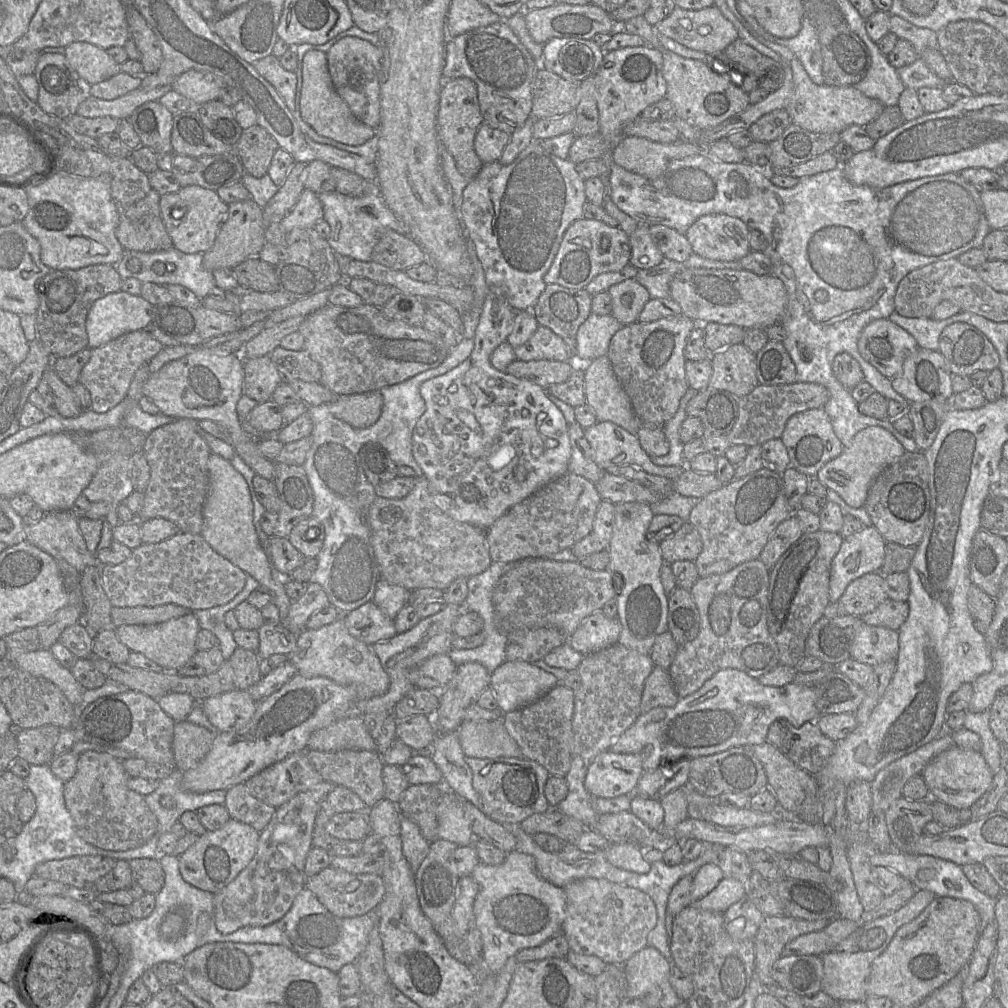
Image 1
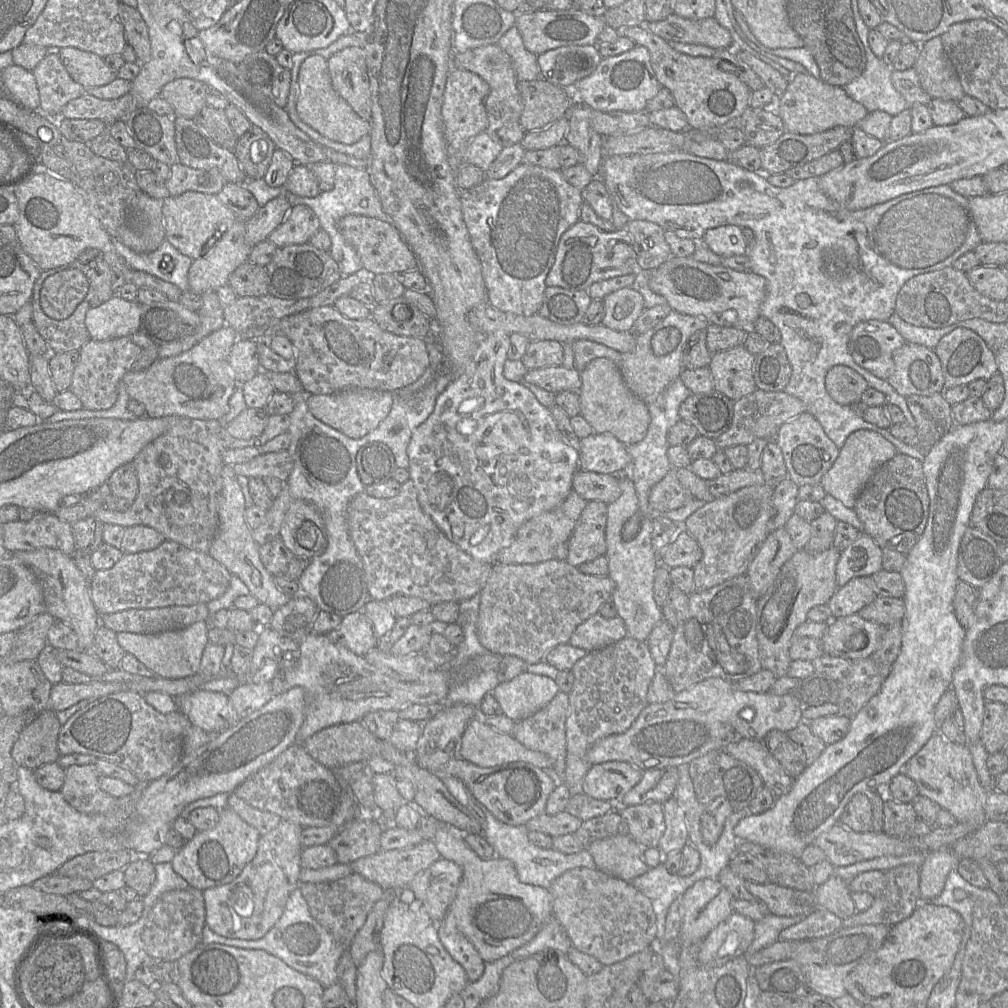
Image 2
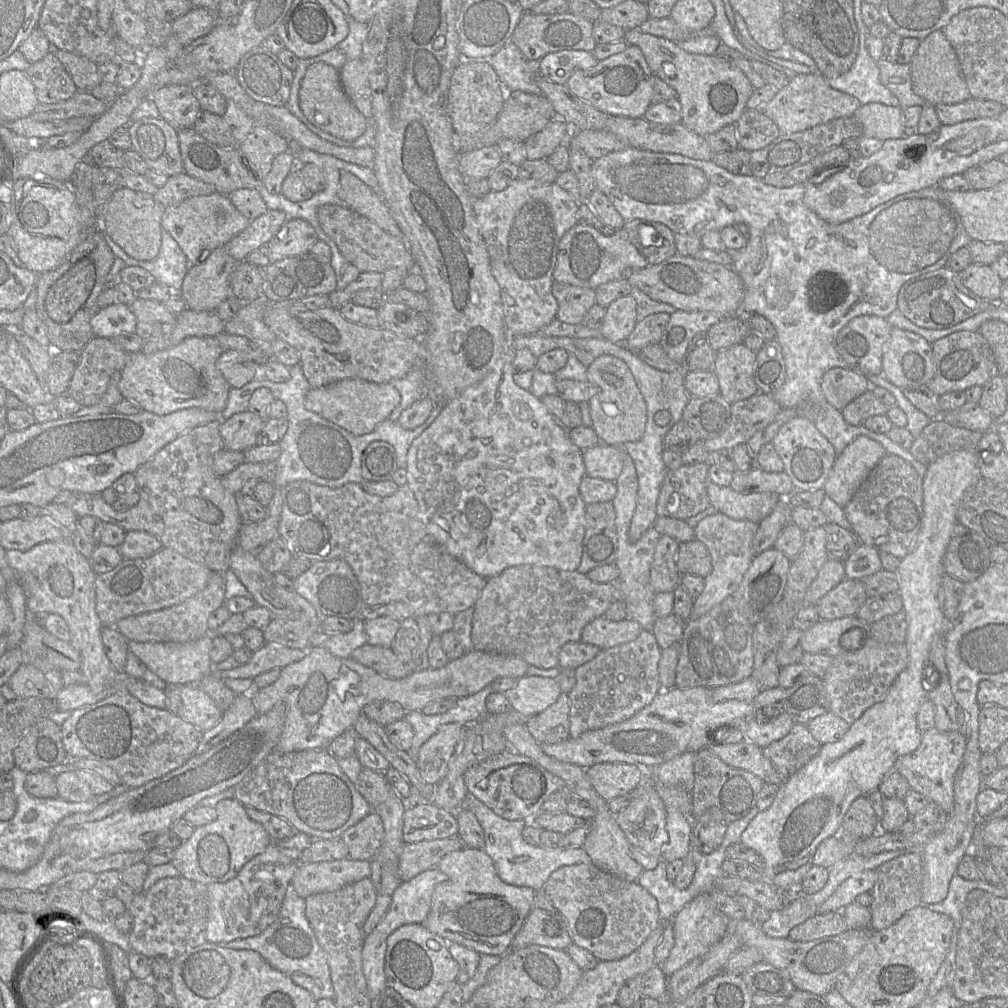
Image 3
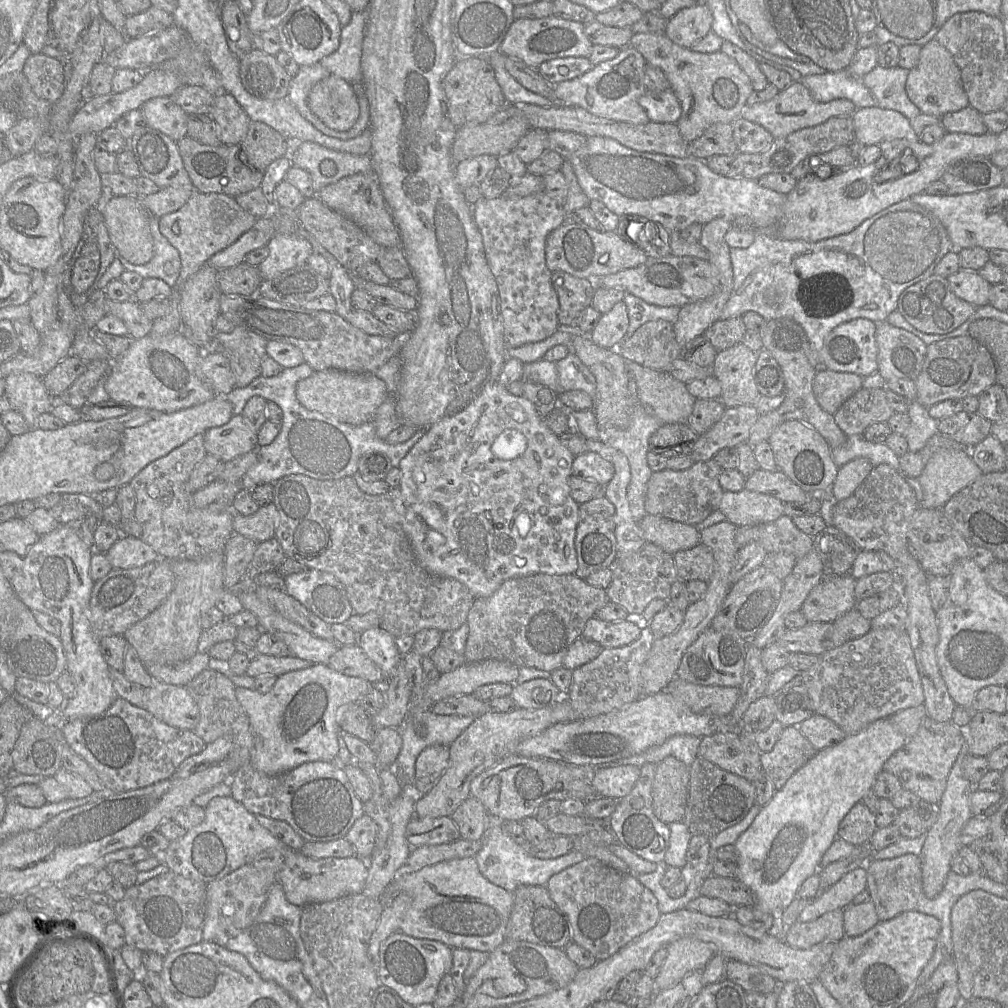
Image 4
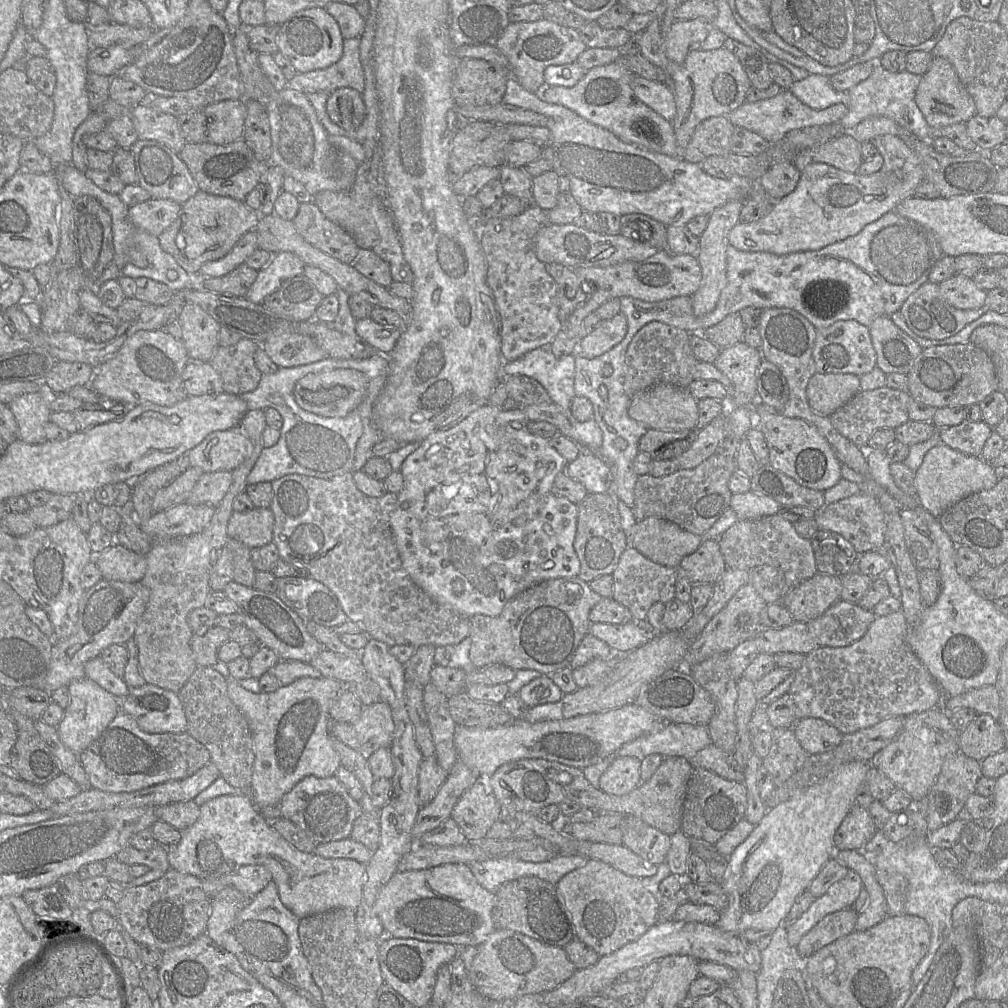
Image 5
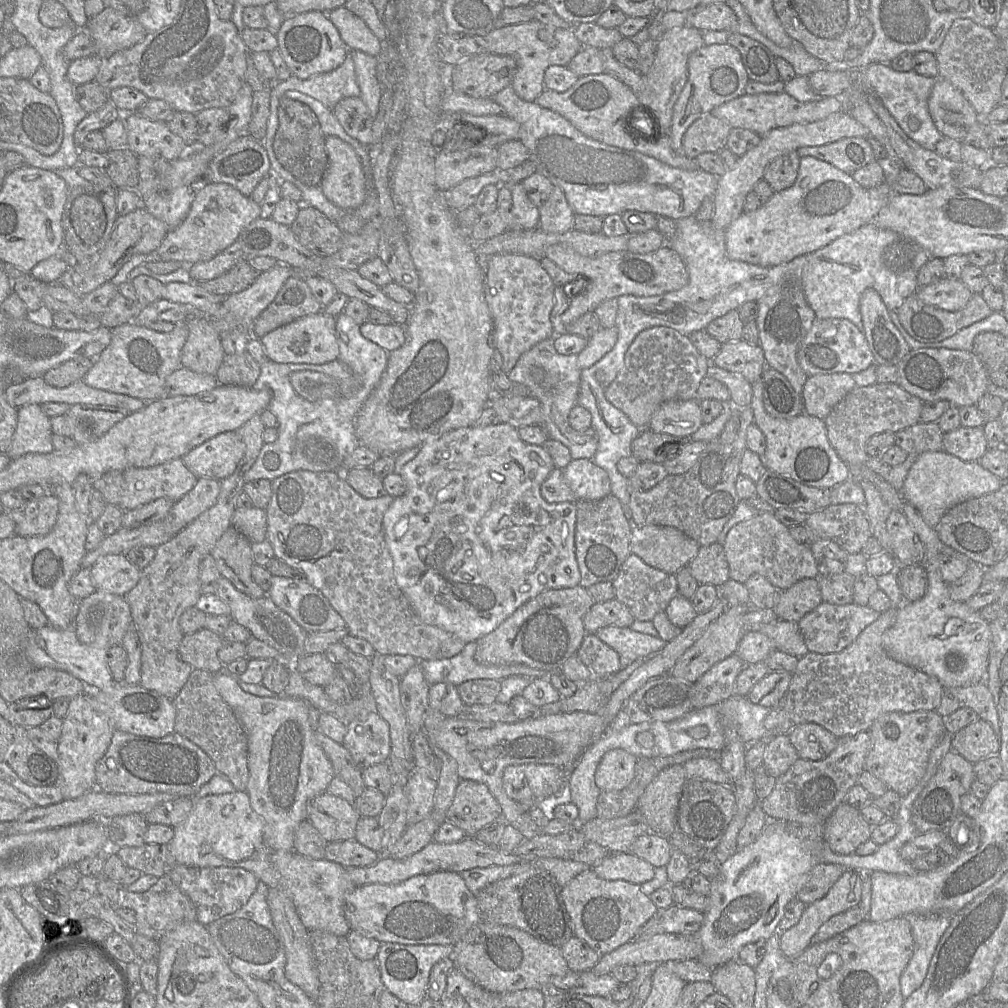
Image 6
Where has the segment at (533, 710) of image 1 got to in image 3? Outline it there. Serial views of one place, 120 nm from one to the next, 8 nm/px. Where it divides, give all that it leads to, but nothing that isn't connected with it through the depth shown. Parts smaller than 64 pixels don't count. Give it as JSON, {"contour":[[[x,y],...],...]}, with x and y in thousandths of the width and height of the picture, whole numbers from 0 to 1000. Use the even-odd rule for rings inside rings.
{"contour":[[[558,688],[539,706],[524,712],[521,719],[535,738],[549,738],[564,730],[564,692]]]}

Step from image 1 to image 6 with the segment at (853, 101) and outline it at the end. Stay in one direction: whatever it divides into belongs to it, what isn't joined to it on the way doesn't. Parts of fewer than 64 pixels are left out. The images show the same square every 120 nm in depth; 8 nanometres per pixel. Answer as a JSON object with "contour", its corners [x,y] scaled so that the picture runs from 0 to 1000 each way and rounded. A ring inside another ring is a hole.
{"contour":[[[774,91],[749,94],[737,93],[709,106],[704,112],[720,120],[726,127],[743,128],[757,135],[768,127],[780,126],[788,122],[809,121],[834,108],[833,97],[829,95],[819,95],[812,99],[796,101],[779,91]]]}

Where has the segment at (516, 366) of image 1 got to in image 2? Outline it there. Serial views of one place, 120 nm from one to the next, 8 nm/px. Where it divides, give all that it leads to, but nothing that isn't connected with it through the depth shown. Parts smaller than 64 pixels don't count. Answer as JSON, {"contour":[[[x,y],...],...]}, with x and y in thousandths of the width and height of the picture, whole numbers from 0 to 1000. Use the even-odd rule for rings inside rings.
{"contour":[[[559,362],[527,366],[519,375],[521,381],[530,381],[550,391],[557,388],[574,388],[576,385],[576,371],[570,365]]]}

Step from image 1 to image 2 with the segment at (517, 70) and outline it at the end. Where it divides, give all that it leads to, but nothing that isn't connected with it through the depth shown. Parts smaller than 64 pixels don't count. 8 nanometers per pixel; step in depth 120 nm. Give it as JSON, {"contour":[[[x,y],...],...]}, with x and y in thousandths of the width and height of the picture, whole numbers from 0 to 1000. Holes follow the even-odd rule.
{"contour":[[[494,44],[476,46],[461,52],[449,52],[448,67],[472,72],[485,84],[485,92],[480,100],[484,116],[483,130],[500,145],[517,142],[522,132],[516,124],[519,103],[514,89],[514,78],[505,55]]]}

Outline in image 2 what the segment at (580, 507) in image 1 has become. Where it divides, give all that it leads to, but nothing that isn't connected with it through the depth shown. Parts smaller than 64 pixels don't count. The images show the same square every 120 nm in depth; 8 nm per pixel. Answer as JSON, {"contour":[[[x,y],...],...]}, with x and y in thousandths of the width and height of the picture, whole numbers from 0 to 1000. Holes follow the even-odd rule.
{"contour":[[[567,486],[553,504],[522,517],[514,525],[506,540],[494,549],[492,558],[499,560],[531,560],[551,554],[553,543],[563,537],[582,498]]]}

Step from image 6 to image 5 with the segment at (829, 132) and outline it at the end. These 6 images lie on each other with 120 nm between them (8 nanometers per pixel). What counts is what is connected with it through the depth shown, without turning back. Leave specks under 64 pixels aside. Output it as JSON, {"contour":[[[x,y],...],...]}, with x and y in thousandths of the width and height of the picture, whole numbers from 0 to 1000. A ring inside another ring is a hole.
{"contour":[[[723,198],[709,207],[702,217],[701,224],[693,234],[693,250],[691,257],[696,269],[696,277],[692,288],[686,294],[687,307],[689,313],[697,313],[705,310],[711,303],[716,287],[721,281],[720,247],[723,242],[722,232],[732,221],[738,198]]]}

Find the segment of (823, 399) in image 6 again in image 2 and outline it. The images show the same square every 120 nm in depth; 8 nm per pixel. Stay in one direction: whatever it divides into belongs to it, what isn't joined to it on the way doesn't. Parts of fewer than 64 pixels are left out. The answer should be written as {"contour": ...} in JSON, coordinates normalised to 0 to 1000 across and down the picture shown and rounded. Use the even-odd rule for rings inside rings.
{"contour":[[[827,362],[818,374],[818,384],[824,395],[834,402],[847,402],[858,386],[860,378],[848,367],[838,362]]]}

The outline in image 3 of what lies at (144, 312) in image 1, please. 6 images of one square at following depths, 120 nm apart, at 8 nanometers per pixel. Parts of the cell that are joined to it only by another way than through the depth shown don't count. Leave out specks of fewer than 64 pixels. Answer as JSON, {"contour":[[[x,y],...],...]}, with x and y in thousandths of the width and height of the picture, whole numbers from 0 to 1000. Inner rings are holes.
{"contour":[[[114,300],[99,307],[89,317],[93,333],[111,336],[135,329],[136,316],[128,303]]]}

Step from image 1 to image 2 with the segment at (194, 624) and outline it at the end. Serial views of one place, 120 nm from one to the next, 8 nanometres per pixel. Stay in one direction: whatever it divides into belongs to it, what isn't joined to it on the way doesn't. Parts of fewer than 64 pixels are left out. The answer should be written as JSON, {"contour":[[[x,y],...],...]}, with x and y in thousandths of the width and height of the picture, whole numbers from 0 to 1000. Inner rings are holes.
{"contour":[[[197,616],[186,623],[158,629],[116,628],[118,640],[133,650],[154,670],[165,674],[181,674],[197,668],[200,649],[206,639],[207,616]]]}

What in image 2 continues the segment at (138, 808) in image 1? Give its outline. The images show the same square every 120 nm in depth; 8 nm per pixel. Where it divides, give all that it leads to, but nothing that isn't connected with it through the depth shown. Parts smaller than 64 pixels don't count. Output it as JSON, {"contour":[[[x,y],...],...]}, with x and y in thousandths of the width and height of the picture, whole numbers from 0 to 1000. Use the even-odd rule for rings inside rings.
{"contour":[[[93,758],[69,760],[64,763],[61,787],[78,806],[96,809],[112,805],[118,793],[100,783],[98,772],[99,767]]]}

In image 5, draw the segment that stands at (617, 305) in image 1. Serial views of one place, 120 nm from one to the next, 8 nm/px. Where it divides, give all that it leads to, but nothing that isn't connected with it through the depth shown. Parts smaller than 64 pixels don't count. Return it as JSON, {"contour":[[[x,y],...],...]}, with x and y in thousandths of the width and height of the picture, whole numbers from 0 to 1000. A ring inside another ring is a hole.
{"contour":[[[614,310],[608,315],[596,318],[588,329],[579,333],[571,350],[583,356],[591,355],[614,341],[621,330],[622,316]]]}

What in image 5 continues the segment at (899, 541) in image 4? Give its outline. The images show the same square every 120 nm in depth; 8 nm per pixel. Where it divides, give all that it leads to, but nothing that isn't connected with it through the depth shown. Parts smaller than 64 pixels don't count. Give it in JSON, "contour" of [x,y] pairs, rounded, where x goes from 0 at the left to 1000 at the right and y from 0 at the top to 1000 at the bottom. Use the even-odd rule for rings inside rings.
{"contour":[[[858,488],[818,501],[807,515],[813,526],[828,528],[842,537],[851,552],[877,542],[879,529],[877,508],[871,496]]]}

